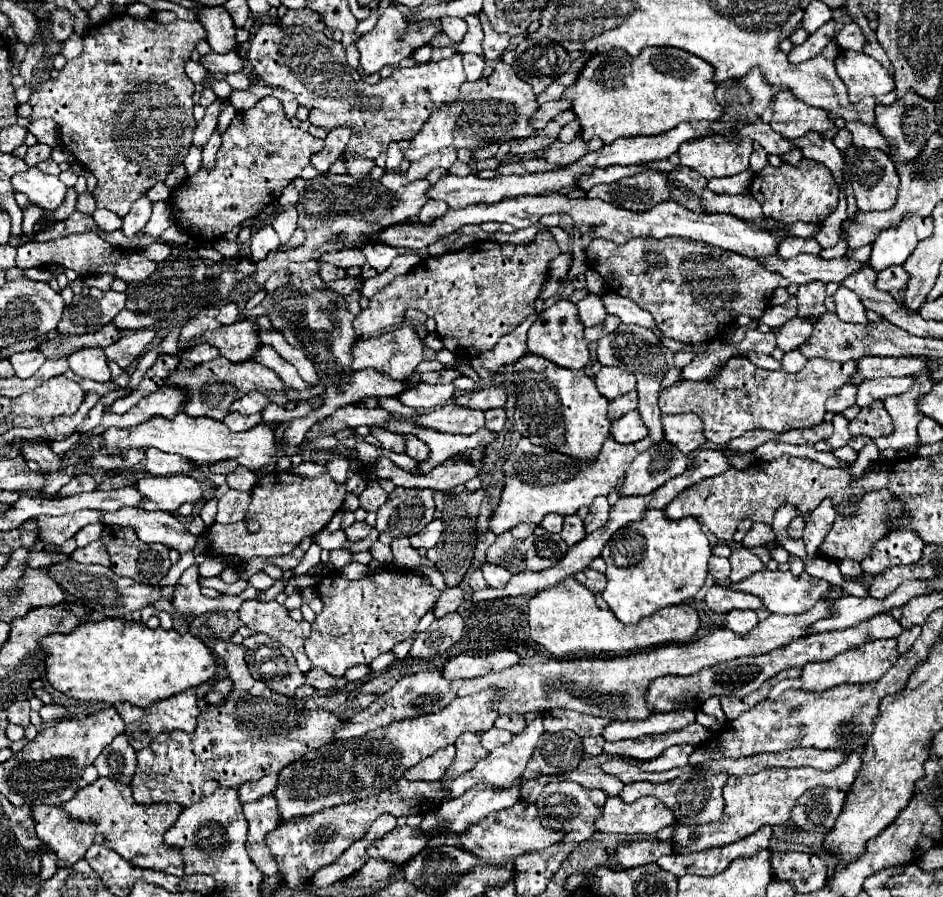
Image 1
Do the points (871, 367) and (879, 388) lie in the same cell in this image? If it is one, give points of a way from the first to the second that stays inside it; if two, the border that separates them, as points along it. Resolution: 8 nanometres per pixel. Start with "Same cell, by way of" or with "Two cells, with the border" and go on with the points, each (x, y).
Two cells, with the border (857, 386), (859, 384), (862, 384), (865, 380), (875, 378), (912, 376)

